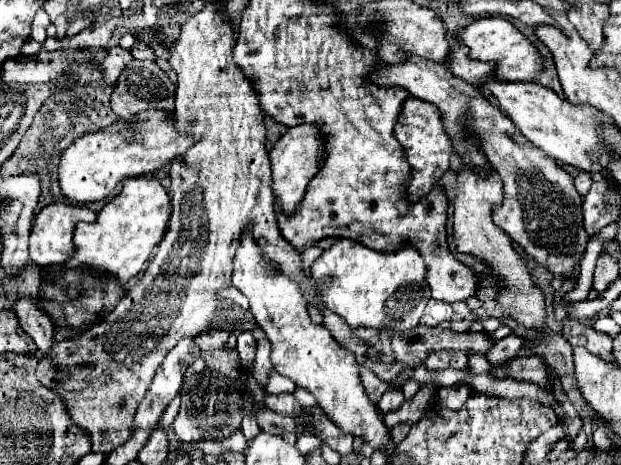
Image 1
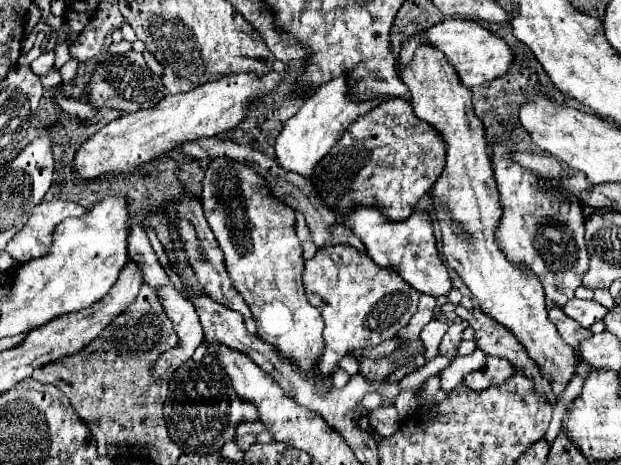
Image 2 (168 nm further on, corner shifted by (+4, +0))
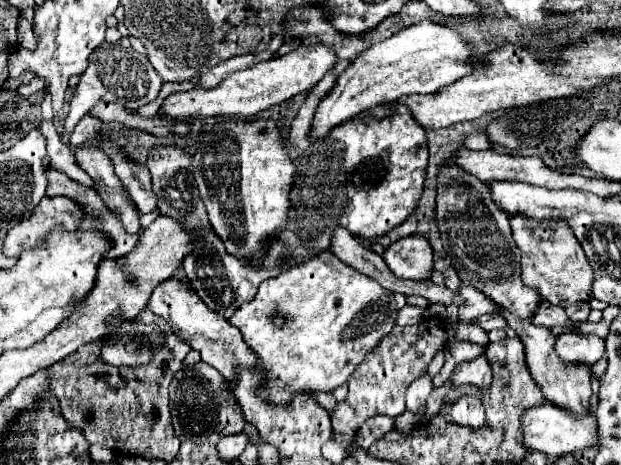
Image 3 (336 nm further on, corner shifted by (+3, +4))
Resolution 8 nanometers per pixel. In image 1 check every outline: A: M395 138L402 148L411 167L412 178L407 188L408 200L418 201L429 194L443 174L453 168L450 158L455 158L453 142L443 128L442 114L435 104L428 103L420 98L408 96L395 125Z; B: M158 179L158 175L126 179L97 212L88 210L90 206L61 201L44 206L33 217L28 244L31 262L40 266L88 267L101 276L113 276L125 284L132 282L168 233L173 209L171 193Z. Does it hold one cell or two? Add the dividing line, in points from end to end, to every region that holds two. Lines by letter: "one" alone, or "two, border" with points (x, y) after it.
A: one
B: two, border (97, 212), (94, 220), (79, 222), (73, 229), (75, 249), (65, 264)

